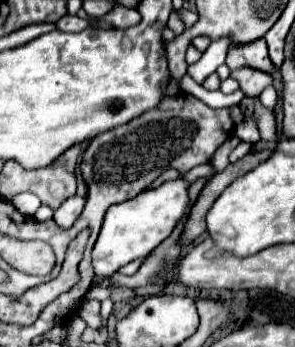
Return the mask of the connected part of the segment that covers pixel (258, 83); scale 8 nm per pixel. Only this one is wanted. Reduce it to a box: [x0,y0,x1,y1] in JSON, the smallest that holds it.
[230,68,272,96]

